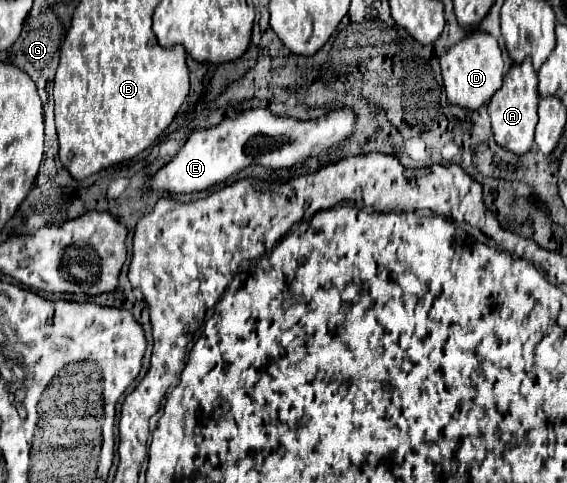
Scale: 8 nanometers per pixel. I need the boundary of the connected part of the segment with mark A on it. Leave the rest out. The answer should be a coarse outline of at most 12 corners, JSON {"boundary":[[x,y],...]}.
{"boundary":[[531,59],[513,65],[489,101],[497,145],[533,147],[539,105]]}

